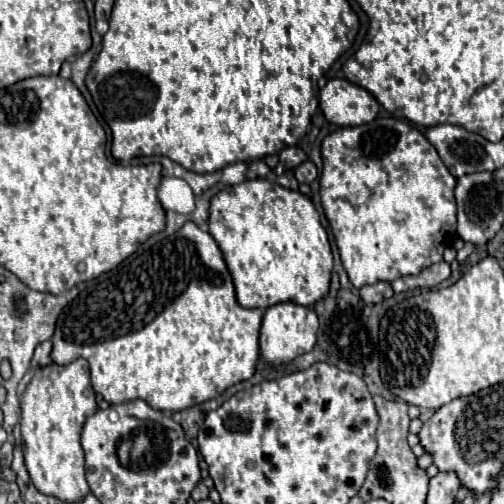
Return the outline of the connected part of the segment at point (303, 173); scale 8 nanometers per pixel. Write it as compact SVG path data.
M305 161L295 169L295 177L299 183L313 183L317 179L317 167L313 161Z

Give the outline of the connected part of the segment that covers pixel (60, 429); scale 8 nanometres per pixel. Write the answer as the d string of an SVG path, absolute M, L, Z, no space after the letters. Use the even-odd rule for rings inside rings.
M75 359L69 365L49 363L33 369L33 377L21 395L21 447L31 481L41 493L69 503L81 501L89 493L79 435L85 419L95 411L95 391L85 359Z

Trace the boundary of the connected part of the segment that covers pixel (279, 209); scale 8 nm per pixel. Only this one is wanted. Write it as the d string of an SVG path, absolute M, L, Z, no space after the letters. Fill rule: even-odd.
M249 179L239 185L225 187L213 197L213 203L209 207L209 233L217 241L225 263L233 275L235 293L241 307L267 309L281 301L313 305L317 299L327 295L333 269L333 255L327 231L319 221L319 213L313 201L303 193L281 187L267 179Z

